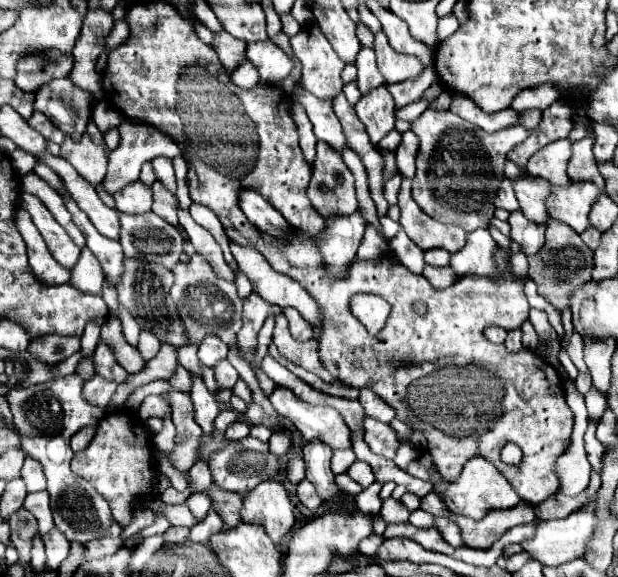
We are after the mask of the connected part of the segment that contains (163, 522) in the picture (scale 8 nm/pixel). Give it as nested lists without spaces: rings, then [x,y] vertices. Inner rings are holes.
[[[156,514],[156,520],[154,520],[154,524],[152,526],[148,526],[148,528],[144,528],[142,530],[142,536],[146,538],[146,536],[154,536],[154,534],[160,534],[160,532],[166,532],[170,528],[170,522],[166,520],[166,516],[164,514]]]

